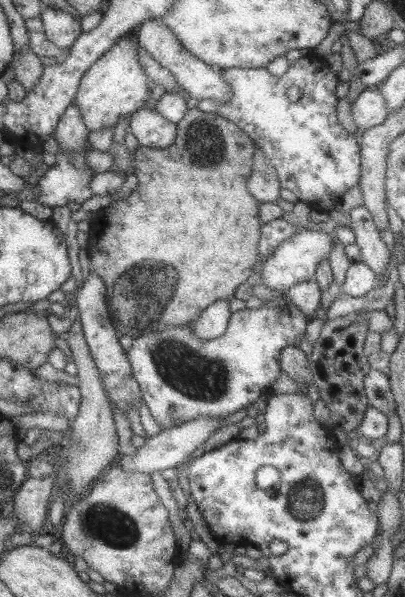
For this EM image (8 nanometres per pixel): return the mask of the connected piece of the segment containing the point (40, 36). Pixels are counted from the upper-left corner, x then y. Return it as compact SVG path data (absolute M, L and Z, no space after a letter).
M39 16L25 19L24 23L29 38L29 49L39 57L43 66L59 64L65 61L69 48L57 48L46 39Z

